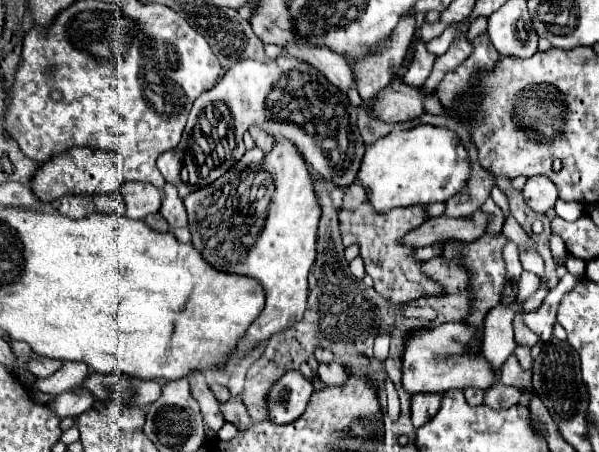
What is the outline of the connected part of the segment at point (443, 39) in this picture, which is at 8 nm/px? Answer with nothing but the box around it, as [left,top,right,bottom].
[429,23,461,56]

